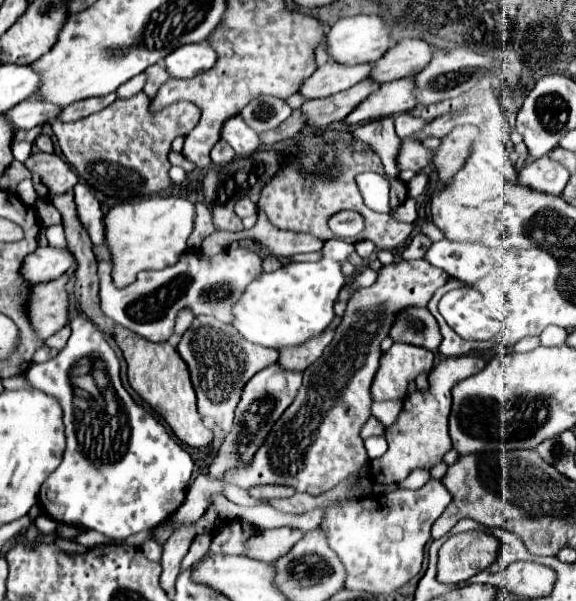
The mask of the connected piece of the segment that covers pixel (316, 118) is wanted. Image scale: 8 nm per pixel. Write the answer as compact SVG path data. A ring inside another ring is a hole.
M365 78L363 82L355 84L349 90L343 90L319 100L307 100L301 110L307 114L309 118L307 124L311 128L327 128L329 124L349 116L349 112L353 112L365 98L369 98L379 88L381 88L381 82L373 82L371 78Z

